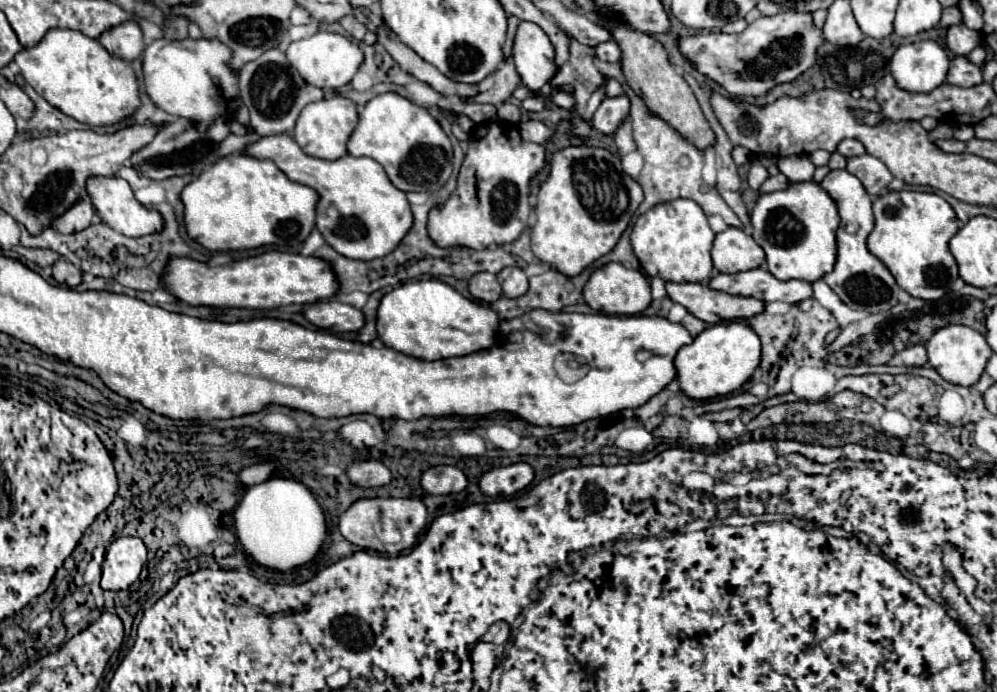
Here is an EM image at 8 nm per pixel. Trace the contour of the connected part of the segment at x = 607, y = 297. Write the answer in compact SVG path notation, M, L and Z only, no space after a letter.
M608 263L608 265L596 269L590 275L584 291L586 291L586 303L594 311L606 313L606 315L638 315L644 309L648 309L648 305L652 303L650 283L648 283L646 275L642 271L624 267L622 263Z

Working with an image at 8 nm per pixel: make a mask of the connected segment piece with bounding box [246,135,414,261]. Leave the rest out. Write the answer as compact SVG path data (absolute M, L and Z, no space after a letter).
M290 135L262 137L246 149L248 155L274 161L290 181L308 185L318 191L316 229L326 243L340 255L358 261L372 261L392 253L414 225L414 215L404 191L398 191L384 167L370 157L346 155L336 161L324 161L306 155Z

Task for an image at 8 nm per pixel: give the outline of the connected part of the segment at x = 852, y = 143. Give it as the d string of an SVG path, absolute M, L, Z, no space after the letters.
M844 139L838 145L838 153L842 153L844 157L854 157L854 155L864 155L866 149L858 139Z

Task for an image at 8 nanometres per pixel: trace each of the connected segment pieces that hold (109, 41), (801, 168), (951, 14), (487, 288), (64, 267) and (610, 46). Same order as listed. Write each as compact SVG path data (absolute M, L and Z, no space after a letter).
M122 23L118 27L112 27L110 31L102 33L100 43L108 53L124 61L134 61L144 49L142 29L138 27L138 23Z
M788 155L778 159L778 169L788 177L788 181L800 183L800 181L812 181L816 167L810 163L806 155Z
M946 7L942 11L942 21L940 21L940 27L950 27L950 25L956 25L962 21L962 13L958 11L958 7Z
M478 273L468 281L468 291L474 299L484 303L494 303L502 297L502 287L492 273Z
M56 261L54 263L54 279L66 287L78 287L82 283L82 271L74 267L70 261Z
M604 41L596 47L596 55L602 59L602 61L620 61L620 47L614 43L614 41Z

